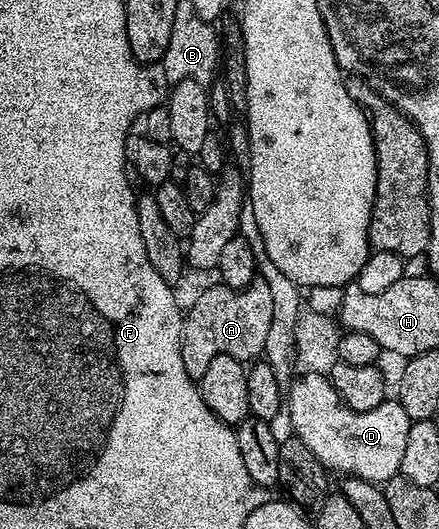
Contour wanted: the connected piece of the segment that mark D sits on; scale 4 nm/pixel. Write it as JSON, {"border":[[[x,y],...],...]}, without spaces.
{"border":[[[305,373],[302,377],[293,381],[287,391],[286,414],[290,416],[293,433],[314,451],[325,469],[379,484],[399,475],[411,424],[400,402],[388,398],[368,412],[350,410],[327,375]]]}

